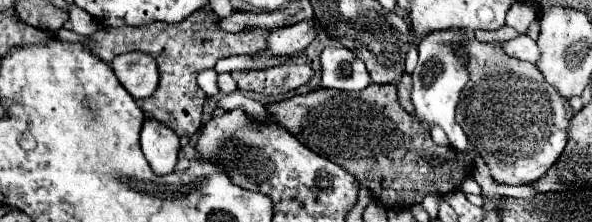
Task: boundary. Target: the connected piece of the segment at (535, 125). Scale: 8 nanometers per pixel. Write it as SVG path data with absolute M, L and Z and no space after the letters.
M467 37L461 47L467 57L469 81L463 87L459 105L457 105L457 123L465 131L471 145L485 159L491 177L501 185L525 185L543 177L547 169L559 159L567 141L569 141L569 121L573 117L573 109L565 97L559 97L551 85L547 85L543 73L531 63L519 61L515 57L507 57L503 53L501 43L483 43L475 37Z

